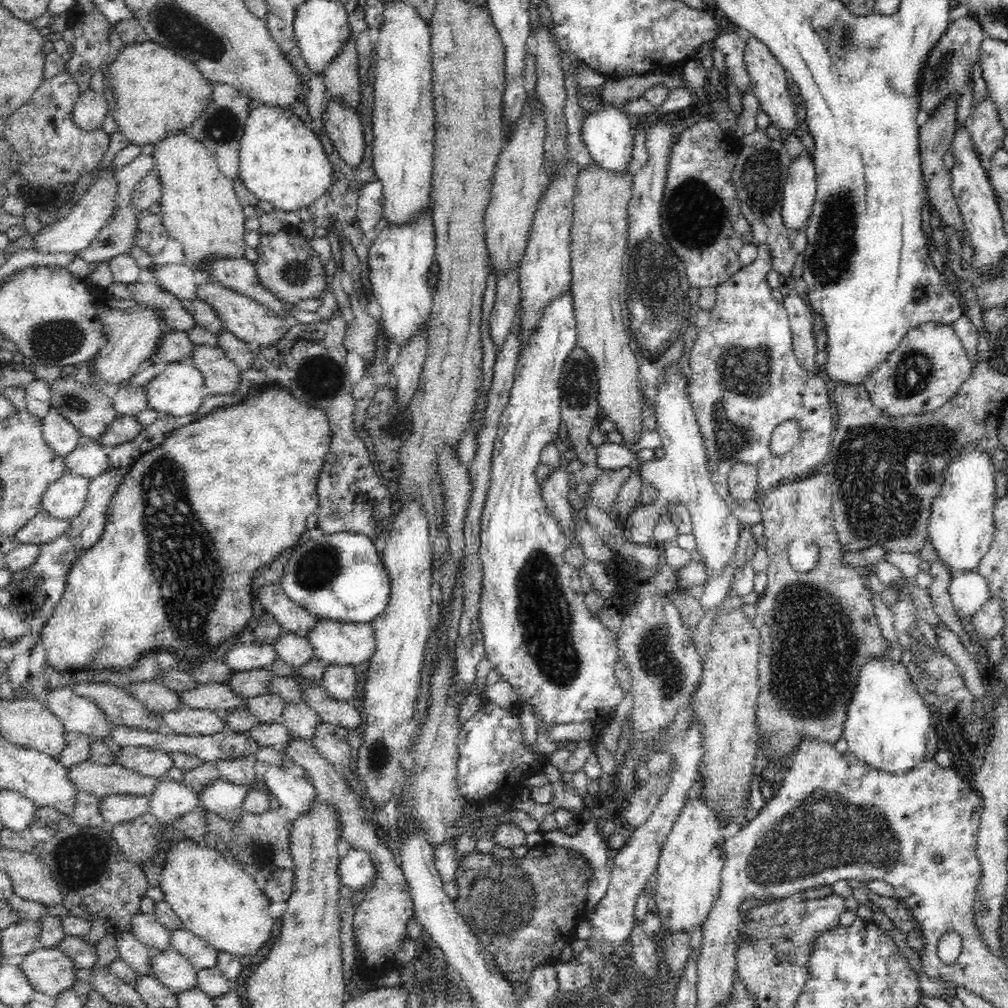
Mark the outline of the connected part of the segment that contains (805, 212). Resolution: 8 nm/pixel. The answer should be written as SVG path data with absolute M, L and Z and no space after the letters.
M808 154L793 159L784 183L782 218L788 232L805 230L817 191L815 162Z

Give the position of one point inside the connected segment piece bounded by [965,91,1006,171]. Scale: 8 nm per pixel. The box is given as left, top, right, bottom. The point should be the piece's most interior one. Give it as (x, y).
(984, 123)

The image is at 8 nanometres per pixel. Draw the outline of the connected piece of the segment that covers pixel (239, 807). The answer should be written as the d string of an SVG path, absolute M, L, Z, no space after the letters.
M222 778L209 783L202 790L199 803L204 809L215 814L219 820L225 820L227 824L236 824L244 814L243 804L248 789Z

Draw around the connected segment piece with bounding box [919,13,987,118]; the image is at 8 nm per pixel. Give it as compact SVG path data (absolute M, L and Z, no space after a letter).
M973 13L951 21L948 25L943 37L938 40L938 44L934 46L933 52L929 55L924 72L922 72L919 111L926 114L926 118L930 118L932 112L950 94L961 96L964 92L964 86L968 84L968 81L972 81L972 70L974 70L976 62L979 62L979 50L986 36L981 23L977 21L977 17Z

